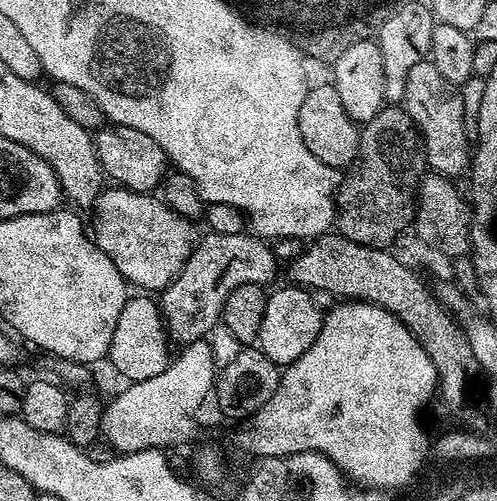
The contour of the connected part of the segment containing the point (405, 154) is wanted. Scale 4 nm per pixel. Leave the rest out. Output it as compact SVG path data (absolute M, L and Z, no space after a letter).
M386 105L361 128L358 137L358 152L353 163L345 168L343 177L337 184L338 193L334 196L334 210L336 212L337 234L348 237L348 241L356 241L360 245L393 248L398 234L405 227L409 228L415 220L416 196L419 182L424 175L424 152L422 136L418 134L418 127L408 117L408 113L398 105Z

